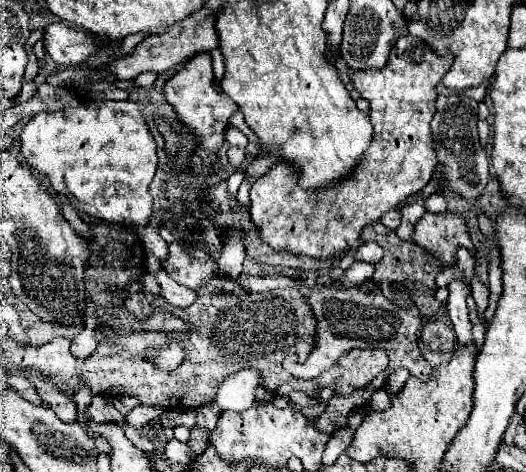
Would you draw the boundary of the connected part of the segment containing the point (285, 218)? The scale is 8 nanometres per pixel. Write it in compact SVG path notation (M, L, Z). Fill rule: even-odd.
M406 35L392 47L384 69L370 69L366 73L350 71L354 87L370 101L374 137L368 153L346 181L332 189L310 193L296 185L290 165L272 165L250 189L250 217L258 227L260 239L274 251L338 263L340 255L344 257L348 249L360 245L360 231L368 223L380 221L386 211L422 191L436 169L430 133L430 119L436 111L434 87L450 65L452 57L436 57L436 53L426 49L424 41Z

